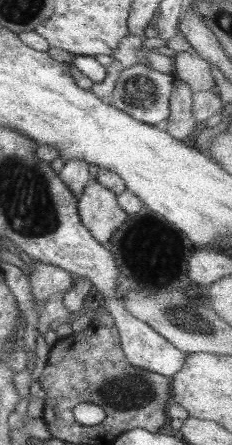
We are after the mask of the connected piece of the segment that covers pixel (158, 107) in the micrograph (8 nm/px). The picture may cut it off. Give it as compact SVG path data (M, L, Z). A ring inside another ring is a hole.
M142 63L123 69L107 102L146 125L155 126L169 116L169 97L174 84L173 73L163 74Z

